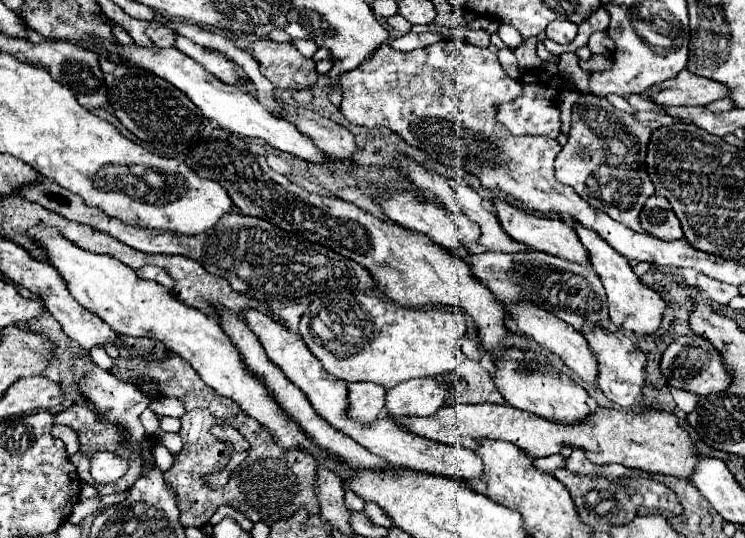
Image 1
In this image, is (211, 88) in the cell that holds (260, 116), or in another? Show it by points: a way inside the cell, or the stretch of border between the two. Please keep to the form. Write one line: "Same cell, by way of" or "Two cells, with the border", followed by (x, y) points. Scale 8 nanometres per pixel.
Same cell, by way of (235, 107)

